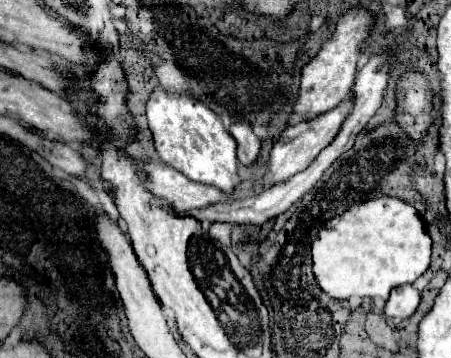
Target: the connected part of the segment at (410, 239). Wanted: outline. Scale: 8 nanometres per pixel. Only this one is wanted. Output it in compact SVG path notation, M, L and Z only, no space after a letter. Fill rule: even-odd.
M374 198L352 204L346 212L326 220L312 240L312 272L318 286L336 300L368 296L386 300L388 318L410 318L420 302L420 292L410 284L430 266L430 236L412 204L398 198Z

